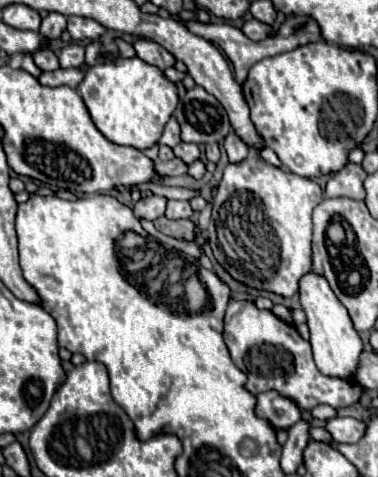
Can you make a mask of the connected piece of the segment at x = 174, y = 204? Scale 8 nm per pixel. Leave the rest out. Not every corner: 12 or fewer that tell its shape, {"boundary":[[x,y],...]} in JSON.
{"boundary":[[168,201],[168,219],[188,219],[192,209],[188,201]]}

